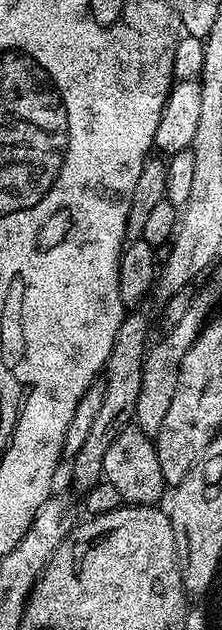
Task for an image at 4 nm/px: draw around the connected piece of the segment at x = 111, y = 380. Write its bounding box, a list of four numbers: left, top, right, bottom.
[70,308,148,492]

